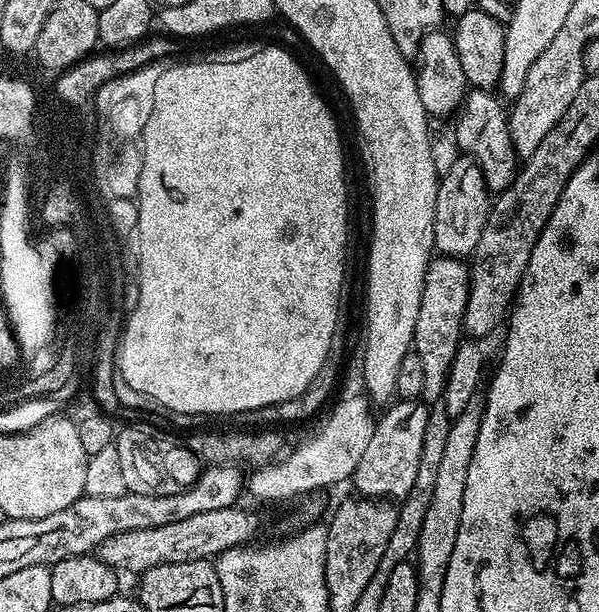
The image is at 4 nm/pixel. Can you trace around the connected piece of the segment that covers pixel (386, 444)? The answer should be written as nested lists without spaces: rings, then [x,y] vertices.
[[[405,398],[395,400],[386,407],[383,415],[378,415],[375,431],[362,453],[354,472],[354,493],[365,498],[378,498],[380,500],[402,500],[413,488],[413,479],[417,477],[417,464],[421,464],[421,444],[425,437],[425,424],[427,423],[428,403],[419,398]]]

